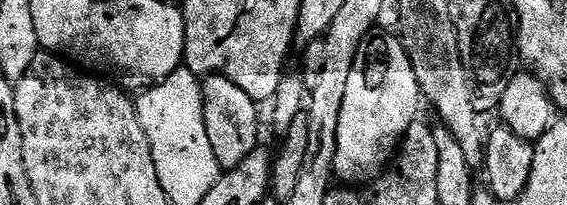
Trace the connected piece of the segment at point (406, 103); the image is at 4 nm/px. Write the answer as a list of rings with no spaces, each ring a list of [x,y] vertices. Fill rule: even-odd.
[[[379,33],[369,35],[360,44],[340,111],[334,175],[351,186],[370,183],[381,175],[406,130],[418,119],[419,104],[423,102],[404,41],[395,34]]]

